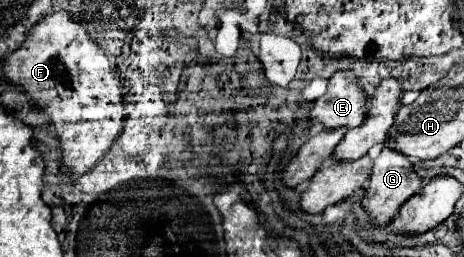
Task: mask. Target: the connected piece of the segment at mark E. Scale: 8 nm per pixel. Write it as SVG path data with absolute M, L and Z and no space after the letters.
M350 70L336 72L328 80L328 90L318 98L308 114L310 124L322 124L324 130L356 128L364 120L366 96Z

